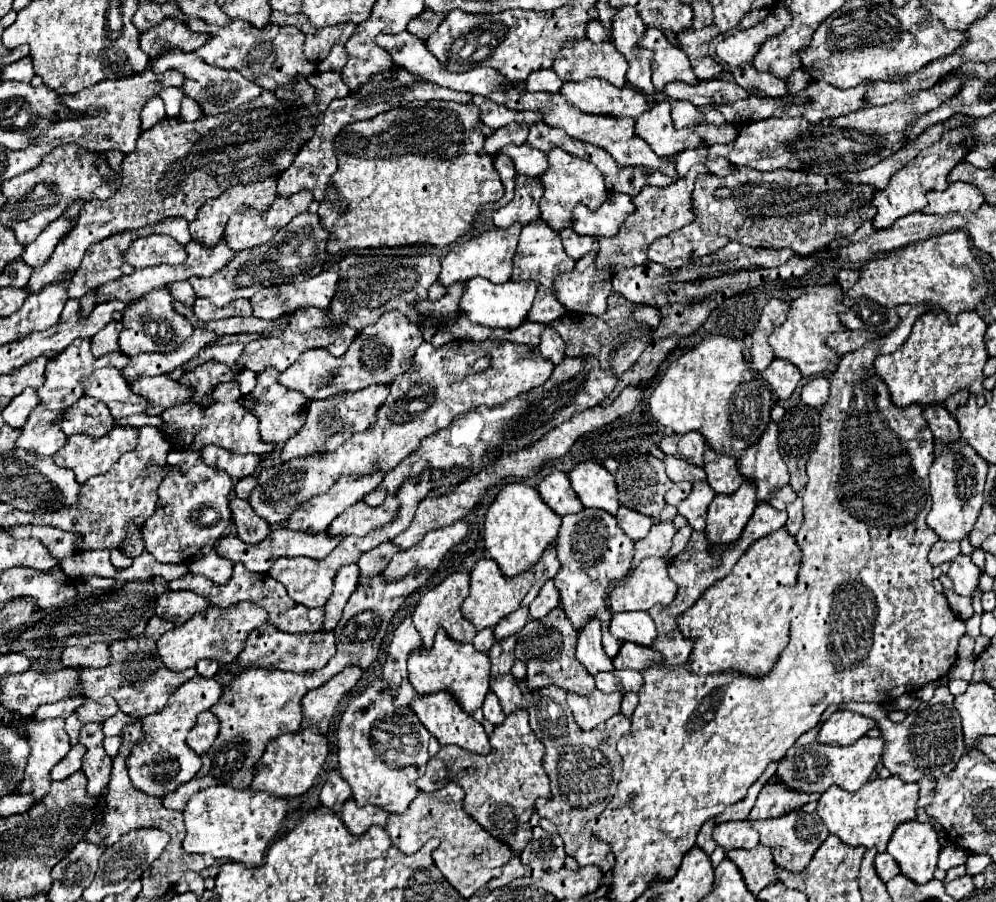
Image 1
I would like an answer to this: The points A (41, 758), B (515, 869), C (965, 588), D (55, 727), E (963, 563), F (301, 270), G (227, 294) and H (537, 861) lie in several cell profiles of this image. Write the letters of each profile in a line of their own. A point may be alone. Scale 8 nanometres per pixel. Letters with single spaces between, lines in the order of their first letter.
A D
B
C E
F G
H

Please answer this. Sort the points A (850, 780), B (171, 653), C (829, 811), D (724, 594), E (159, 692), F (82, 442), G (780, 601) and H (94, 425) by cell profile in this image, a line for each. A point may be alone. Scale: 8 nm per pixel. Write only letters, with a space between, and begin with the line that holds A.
A
B
C
D G
E
F
H

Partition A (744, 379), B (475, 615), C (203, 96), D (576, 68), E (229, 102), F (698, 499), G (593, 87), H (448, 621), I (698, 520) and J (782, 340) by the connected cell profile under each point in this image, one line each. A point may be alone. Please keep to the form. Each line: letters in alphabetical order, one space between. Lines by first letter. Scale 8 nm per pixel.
A
B
C E
D
F I
G
H
J

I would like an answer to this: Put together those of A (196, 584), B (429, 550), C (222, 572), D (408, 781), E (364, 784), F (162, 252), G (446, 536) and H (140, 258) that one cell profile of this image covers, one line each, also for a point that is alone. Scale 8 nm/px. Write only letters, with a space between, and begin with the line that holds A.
A
B G
C
D E
F H

